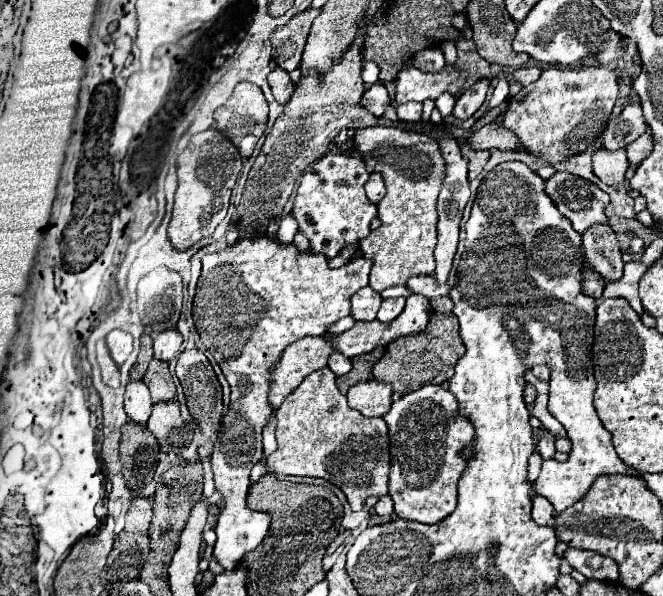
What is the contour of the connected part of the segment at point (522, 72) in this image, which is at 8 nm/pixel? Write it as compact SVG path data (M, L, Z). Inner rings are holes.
M528 65L528 67L522 67L522 69L516 69L514 71L514 79L518 79L522 83L522 87L534 83L542 73L542 67L540 65Z

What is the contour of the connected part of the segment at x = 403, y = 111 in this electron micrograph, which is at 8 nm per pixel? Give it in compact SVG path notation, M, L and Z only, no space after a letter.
M420 103L398 105L398 107L396 107L396 111L398 111L398 119L400 119L400 121L406 121L406 123L418 123L418 121L420 121L422 105L420 105Z

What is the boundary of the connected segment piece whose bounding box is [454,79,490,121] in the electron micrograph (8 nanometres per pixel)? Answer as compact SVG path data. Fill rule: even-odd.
M482 79L482 81L474 83L466 93L462 93L460 99L454 105L454 117L460 119L460 121L470 119L482 107L482 103L486 99L486 93L488 93L488 87L490 87L488 81Z

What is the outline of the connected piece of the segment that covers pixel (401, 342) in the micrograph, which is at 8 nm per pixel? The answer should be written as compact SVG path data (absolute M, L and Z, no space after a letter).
M438 311L430 313L428 327L420 333L402 335L388 343L386 353L382 359L374 365L374 379L380 379L384 383L390 383L396 395L404 395L408 391L420 389L422 385L440 385L448 381L454 375L454 365L464 355L464 343L460 339L458 331L458 319L456 315L444 315Z

